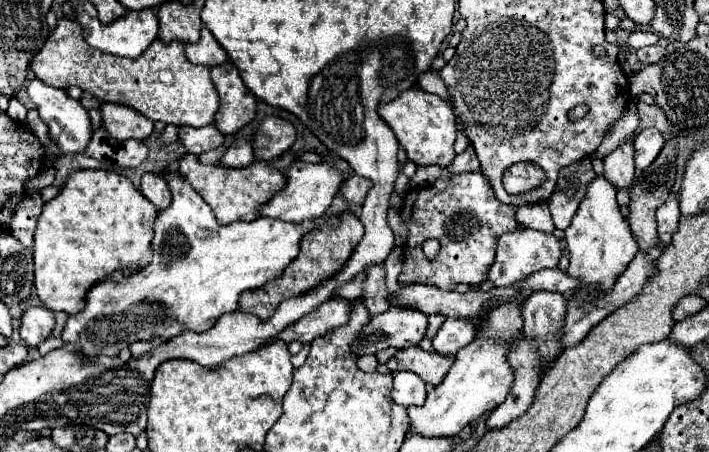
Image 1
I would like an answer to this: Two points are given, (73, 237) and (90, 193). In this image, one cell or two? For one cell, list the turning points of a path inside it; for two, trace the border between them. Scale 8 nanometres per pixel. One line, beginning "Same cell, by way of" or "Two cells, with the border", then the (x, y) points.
Same cell, by way of (88, 222), (88, 207)

